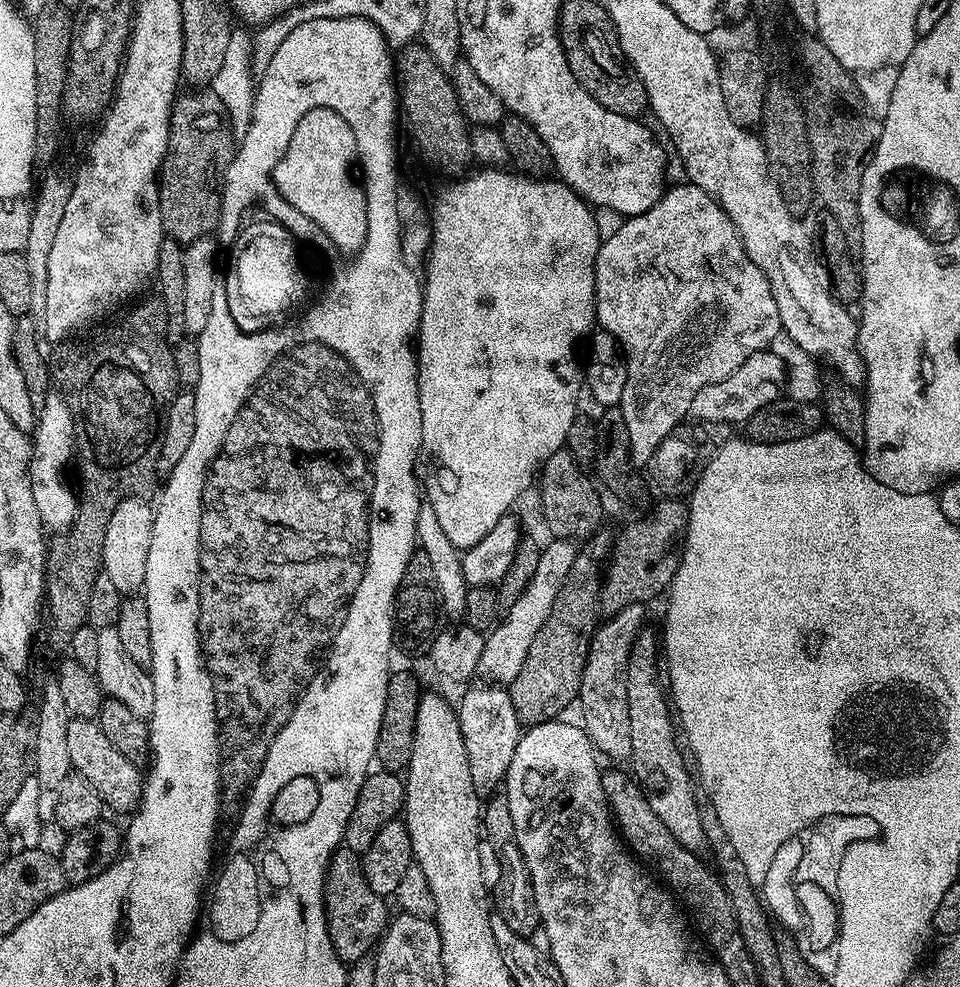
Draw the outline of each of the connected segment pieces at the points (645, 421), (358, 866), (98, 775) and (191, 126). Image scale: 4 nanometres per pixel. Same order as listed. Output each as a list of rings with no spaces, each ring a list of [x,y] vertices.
[[[687,182],[676,184],[673,188],[671,185],[665,191],[663,198],[654,206],[650,206],[650,210],[646,210],[646,214],[627,217],[622,230],[600,241],[600,249],[596,255],[596,324],[603,331],[614,334],[614,338],[620,341],[620,346],[624,349],[624,361],[628,363],[626,390],[622,390],[622,398],[618,406],[622,410],[622,418],[626,418],[632,463],[636,466],[647,466],[654,450],[658,450],[662,438],[666,438],[666,434],[670,434],[691,413],[694,394],[698,394],[702,386],[734,374],[734,370],[738,370],[738,366],[742,366],[742,362],[746,362],[750,354],[765,351],[771,345],[768,343],[776,335],[779,337],[782,332],[778,302],[774,302],[774,290],[770,290],[770,282],[766,274],[758,270],[758,266],[754,266],[754,262],[746,254],[734,222],[711,192],[702,190],[697,184]]]
[[[339,847],[328,862],[328,873],[324,876],[324,909],[330,942],[345,962],[363,960],[379,945],[390,923],[385,897],[370,890],[366,882],[364,862],[359,852]]]
[[[69,719],[66,746],[70,749],[70,762],[73,769],[94,785],[94,790],[98,790],[98,794],[109,809],[113,808],[116,812],[128,814],[139,805],[145,782],[141,769],[134,762],[130,762],[126,754],[118,754],[118,750],[114,750],[110,738],[102,734],[100,725],[95,719]]]
[[[210,90],[188,91],[192,92],[181,91],[172,104],[170,123],[167,125],[168,152],[160,163],[158,177],[164,231],[182,246],[217,231],[222,195],[221,170],[228,167],[230,160],[224,156],[216,160],[215,152],[231,153],[234,148],[233,133],[222,123],[225,119],[222,102],[218,102]]]

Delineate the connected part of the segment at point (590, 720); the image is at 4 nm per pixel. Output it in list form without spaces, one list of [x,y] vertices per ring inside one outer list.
[[[630,604],[611,613],[608,621],[601,623],[588,644],[586,666],[578,697],[582,727],[588,734],[597,753],[609,756],[609,761],[624,762],[632,755],[630,750],[630,710],[626,706],[626,666],[634,638],[645,627],[644,604]]]

